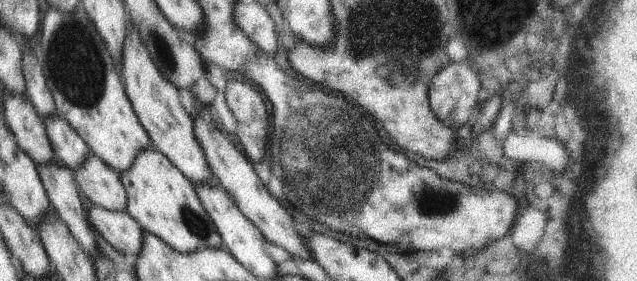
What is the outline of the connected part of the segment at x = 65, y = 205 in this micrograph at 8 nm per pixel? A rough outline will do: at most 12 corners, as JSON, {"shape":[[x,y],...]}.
{"shape":[[36,163],[47,197],[71,237],[99,255],[75,171]]}

